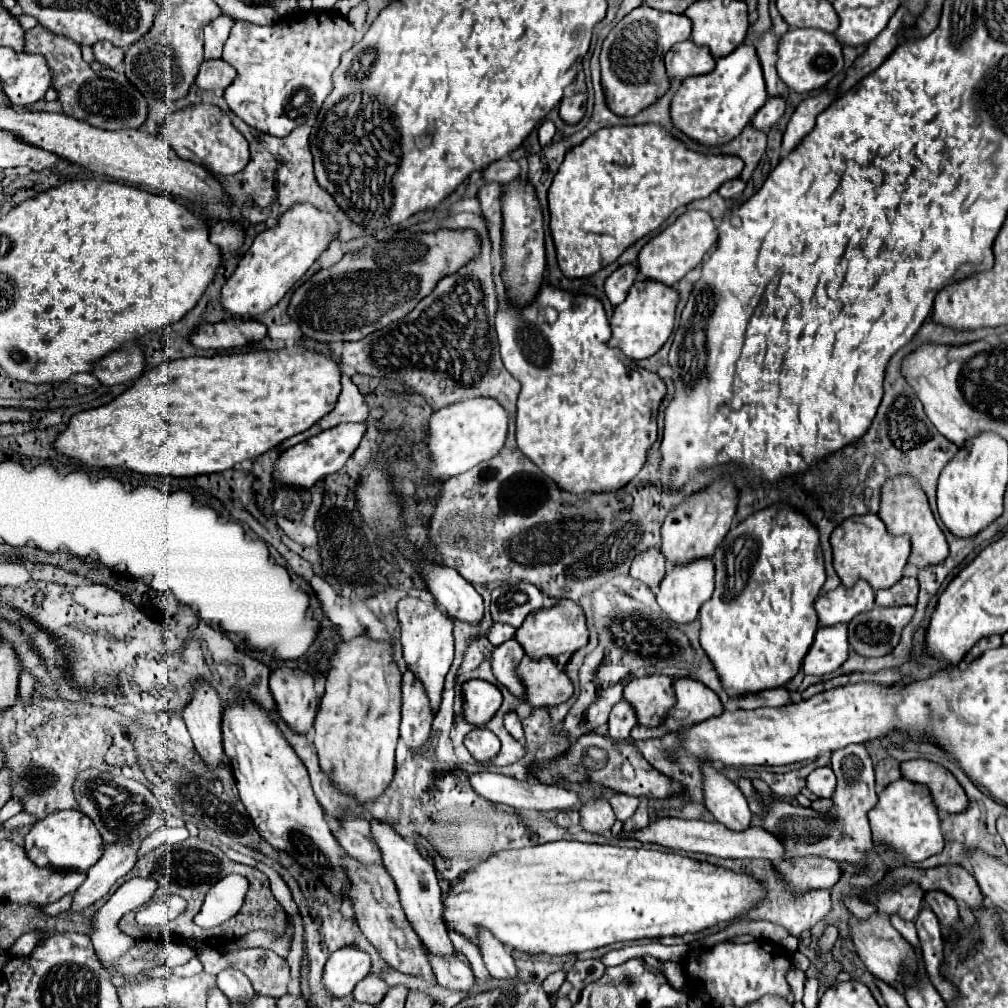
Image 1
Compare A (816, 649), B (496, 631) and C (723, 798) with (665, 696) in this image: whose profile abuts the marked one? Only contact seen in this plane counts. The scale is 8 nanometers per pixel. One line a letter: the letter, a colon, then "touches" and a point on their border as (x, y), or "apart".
A: apart
B: apart
C: apart

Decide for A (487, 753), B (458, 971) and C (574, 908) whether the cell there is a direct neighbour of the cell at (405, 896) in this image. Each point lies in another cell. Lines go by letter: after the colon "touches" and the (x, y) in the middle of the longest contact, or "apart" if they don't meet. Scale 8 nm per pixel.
A: apart
B: touches (439, 957)
C: touches (443, 909)

